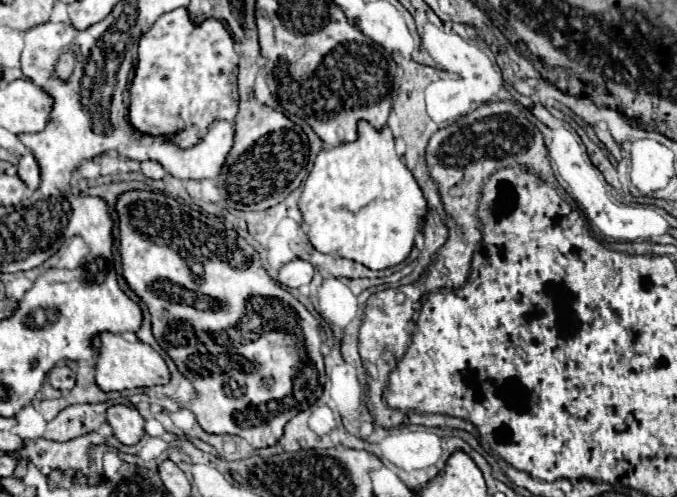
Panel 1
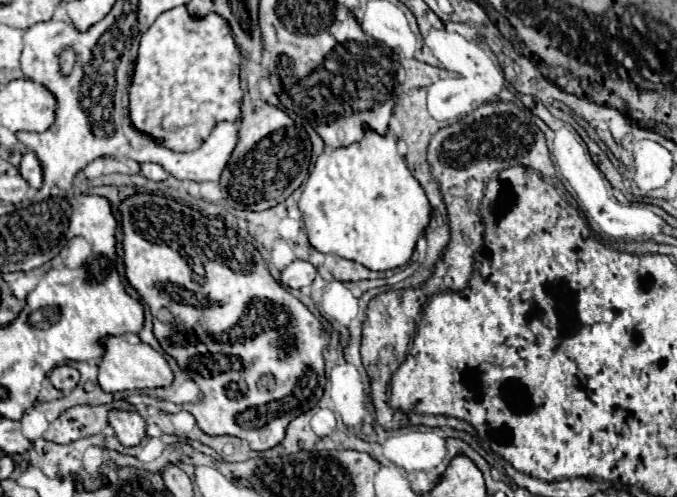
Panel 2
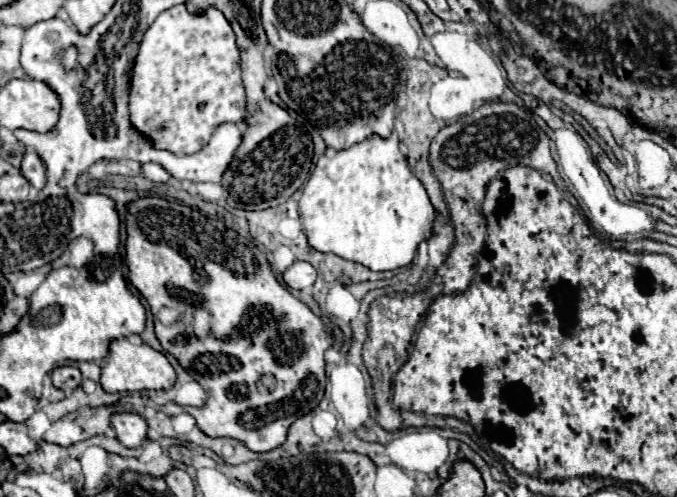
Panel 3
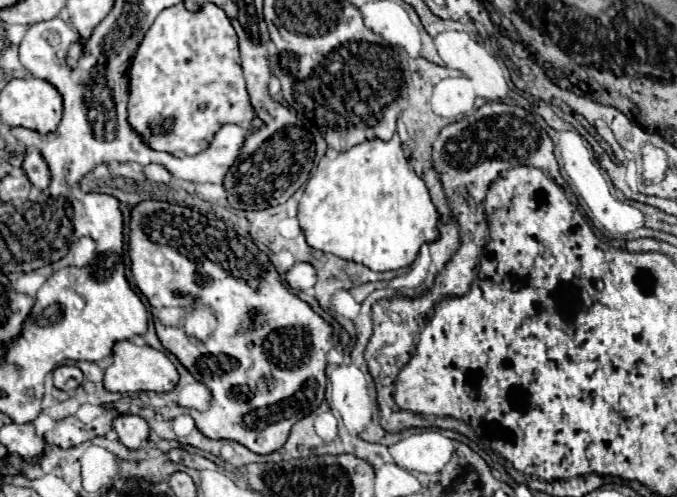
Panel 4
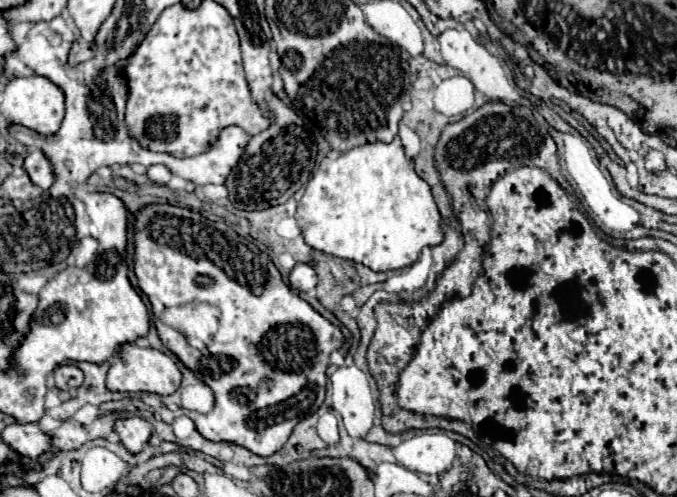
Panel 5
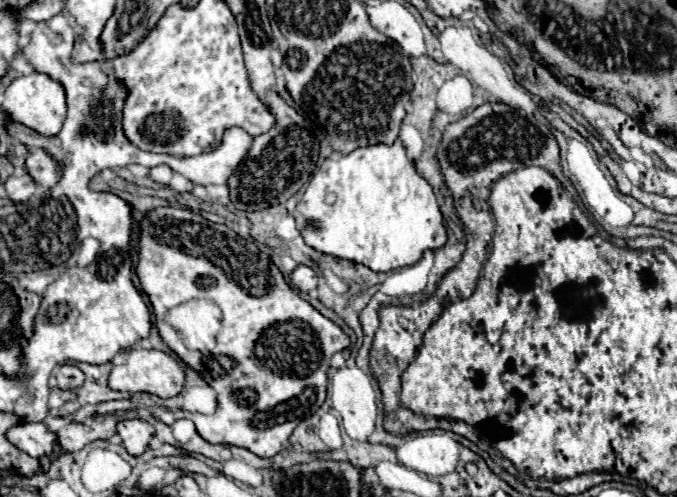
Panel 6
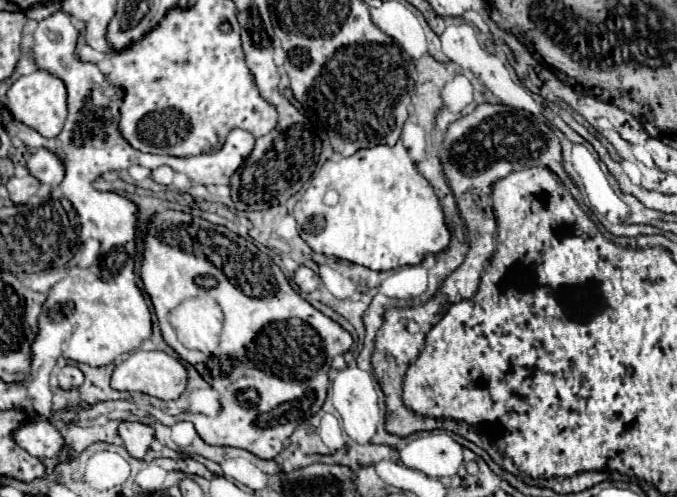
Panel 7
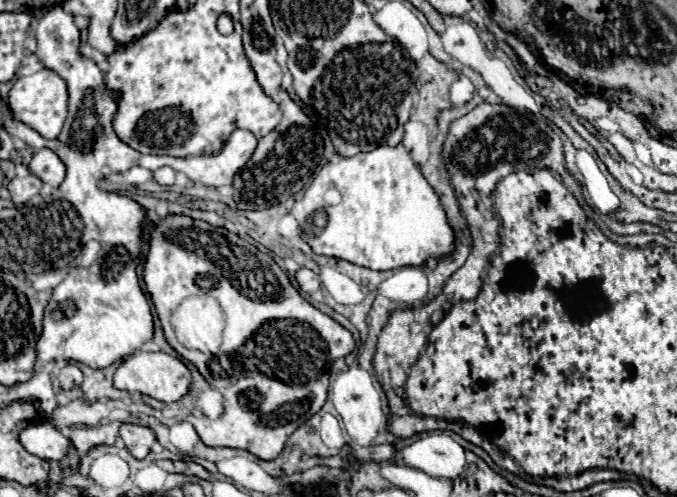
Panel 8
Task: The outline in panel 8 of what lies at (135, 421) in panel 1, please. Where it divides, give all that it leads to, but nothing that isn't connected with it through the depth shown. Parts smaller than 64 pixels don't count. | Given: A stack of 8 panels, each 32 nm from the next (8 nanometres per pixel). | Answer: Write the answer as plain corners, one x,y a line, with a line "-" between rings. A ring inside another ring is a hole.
122,424
120,426
120,436
126,442
128,452
138,460
146,458
152,444
156,442
156,434
150,428
138,426
138,424

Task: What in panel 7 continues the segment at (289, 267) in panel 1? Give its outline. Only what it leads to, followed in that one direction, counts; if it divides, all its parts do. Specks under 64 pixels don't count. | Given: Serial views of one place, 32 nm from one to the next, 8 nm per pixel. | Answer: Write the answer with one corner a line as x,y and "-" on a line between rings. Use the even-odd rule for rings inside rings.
300,266
294,274
294,282
302,292
314,292
320,286
320,276
306,266

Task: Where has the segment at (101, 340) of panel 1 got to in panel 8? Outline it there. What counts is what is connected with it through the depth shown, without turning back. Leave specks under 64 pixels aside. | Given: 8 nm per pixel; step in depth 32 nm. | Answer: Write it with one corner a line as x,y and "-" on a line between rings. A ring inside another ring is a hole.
136,350
118,366
118,370
114,374
114,386
118,390
140,392
140,394
152,396
156,400
162,400
166,404
172,404
172,402
178,402
180,398
184,398
190,392
190,384
192,384
192,374
190,374
188,366
180,358
164,354
164,352

